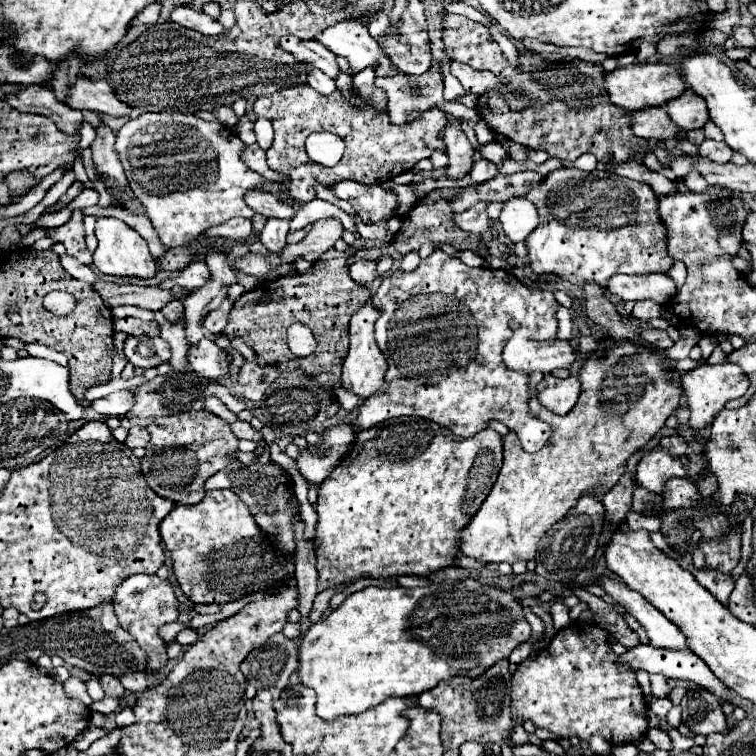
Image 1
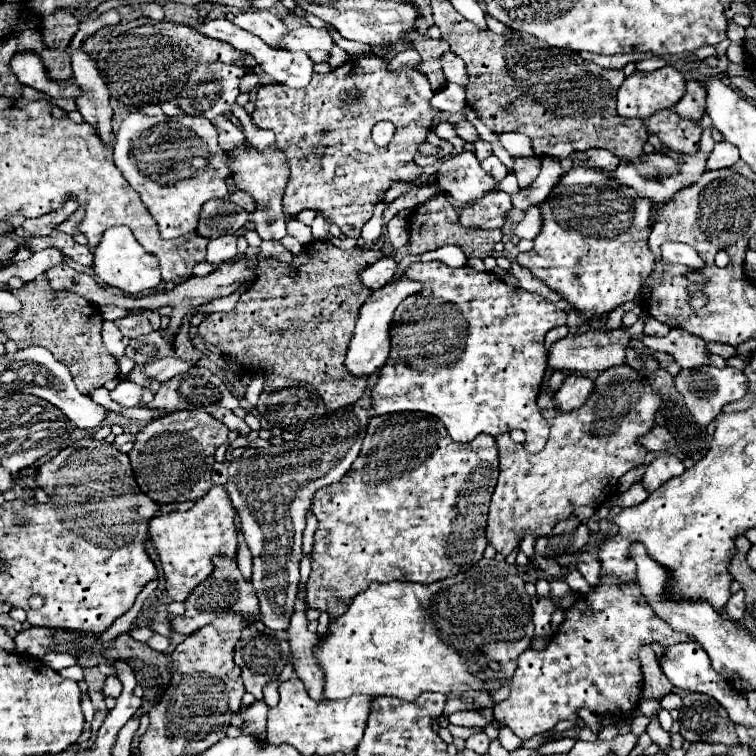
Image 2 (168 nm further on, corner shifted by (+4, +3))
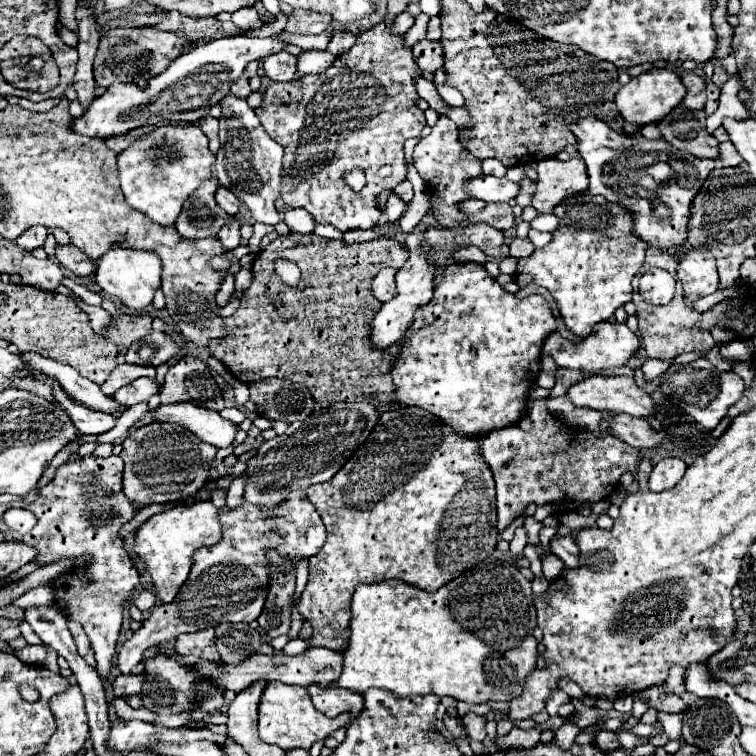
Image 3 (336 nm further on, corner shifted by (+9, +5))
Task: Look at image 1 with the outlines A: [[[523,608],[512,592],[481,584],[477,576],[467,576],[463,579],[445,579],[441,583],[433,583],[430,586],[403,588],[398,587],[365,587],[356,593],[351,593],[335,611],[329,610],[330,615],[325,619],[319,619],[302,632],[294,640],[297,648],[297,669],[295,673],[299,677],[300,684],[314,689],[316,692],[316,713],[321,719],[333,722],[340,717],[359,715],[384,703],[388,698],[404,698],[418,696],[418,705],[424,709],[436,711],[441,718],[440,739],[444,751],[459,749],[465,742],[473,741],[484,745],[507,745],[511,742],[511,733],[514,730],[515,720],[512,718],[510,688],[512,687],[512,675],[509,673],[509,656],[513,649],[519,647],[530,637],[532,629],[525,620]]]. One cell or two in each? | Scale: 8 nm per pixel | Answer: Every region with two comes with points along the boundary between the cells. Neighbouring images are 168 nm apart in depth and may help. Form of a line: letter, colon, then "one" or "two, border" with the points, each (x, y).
A: two, border (508, 658), (497, 660), (476, 677), (454, 675), (439, 681), (418, 696)

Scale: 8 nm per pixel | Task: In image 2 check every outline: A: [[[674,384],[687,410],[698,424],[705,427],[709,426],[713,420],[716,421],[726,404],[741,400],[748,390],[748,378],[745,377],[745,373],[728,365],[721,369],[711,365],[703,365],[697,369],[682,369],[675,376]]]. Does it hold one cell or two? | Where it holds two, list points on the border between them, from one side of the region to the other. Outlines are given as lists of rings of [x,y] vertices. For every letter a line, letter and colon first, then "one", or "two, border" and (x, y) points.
A: one

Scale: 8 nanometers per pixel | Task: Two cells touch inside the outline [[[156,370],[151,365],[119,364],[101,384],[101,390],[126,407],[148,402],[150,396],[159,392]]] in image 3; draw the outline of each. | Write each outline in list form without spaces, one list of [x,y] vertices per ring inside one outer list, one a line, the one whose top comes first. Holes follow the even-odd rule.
[[[119,364],[112,370],[108,379],[101,384],[101,390],[104,394],[113,396],[114,392],[117,392],[119,388],[136,381],[140,377],[155,379],[156,370],[157,368],[151,365]]]
[[[140,377],[119,388],[117,392],[114,392],[113,398],[126,407],[134,406],[140,402],[148,402],[150,396],[159,392],[158,385],[156,379]]]

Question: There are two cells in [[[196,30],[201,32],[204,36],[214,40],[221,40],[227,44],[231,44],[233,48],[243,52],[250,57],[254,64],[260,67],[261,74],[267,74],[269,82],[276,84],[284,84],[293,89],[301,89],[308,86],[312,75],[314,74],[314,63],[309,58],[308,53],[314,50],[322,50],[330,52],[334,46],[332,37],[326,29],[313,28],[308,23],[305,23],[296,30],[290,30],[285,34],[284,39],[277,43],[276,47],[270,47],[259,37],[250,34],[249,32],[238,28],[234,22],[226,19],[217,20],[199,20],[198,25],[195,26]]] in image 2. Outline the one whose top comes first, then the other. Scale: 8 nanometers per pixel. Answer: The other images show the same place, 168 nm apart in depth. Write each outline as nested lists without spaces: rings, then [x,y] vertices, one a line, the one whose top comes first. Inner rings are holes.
[[[226,19],[217,20],[199,20],[196,30],[201,32],[204,36],[214,40],[221,40],[227,44],[231,44],[233,48],[243,52],[250,57],[254,64],[260,67],[261,74],[267,74],[269,82],[276,84],[284,84],[293,89],[301,89],[308,86],[312,75],[314,74],[314,63],[309,58],[308,53],[303,51],[291,52],[287,50],[277,49],[277,47],[270,47],[259,37],[250,34],[249,32],[238,28],[234,22]]]
[[[305,23],[300,28],[287,32],[284,39],[280,40],[276,47],[291,52],[303,51],[309,53],[311,50],[322,50],[329,53],[333,46],[334,42],[328,30],[317,30],[317,28]]]

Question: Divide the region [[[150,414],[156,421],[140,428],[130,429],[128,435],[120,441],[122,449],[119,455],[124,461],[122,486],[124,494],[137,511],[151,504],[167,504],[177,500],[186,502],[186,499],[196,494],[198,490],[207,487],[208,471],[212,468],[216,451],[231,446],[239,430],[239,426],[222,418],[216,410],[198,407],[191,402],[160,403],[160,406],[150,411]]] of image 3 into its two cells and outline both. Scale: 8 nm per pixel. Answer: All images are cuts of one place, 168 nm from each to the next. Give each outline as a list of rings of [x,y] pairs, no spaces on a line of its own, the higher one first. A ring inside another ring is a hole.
[[[191,402],[161,404],[150,411],[156,421],[181,424],[197,434],[203,442],[216,448],[231,446],[239,426],[222,418],[216,410],[195,406]]]
[[[164,421],[130,429],[120,443],[119,455],[124,461],[122,486],[137,511],[151,504],[186,502],[198,490],[207,487],[208,471],[219,449],[203,442],[183,425]]]

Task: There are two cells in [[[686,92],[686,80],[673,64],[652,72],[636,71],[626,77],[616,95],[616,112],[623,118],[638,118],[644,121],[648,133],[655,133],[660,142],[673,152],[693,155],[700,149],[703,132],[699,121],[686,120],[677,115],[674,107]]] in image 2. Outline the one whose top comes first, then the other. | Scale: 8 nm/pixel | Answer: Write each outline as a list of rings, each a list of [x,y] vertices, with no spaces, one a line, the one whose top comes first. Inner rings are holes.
[[[673,64],[658,68],[652,72],[636,71],[626,77],[616,95],[616,112],[623,118],[638,118],[647,121],[656,112],[674,109],[686,92],[686,80]]]
[[[675,109],[660,110],[644,121],[649,134],[655,133],[669,151],[683,155],[693,155],[700,149],[703,128],[699,123],[681,118]]]

